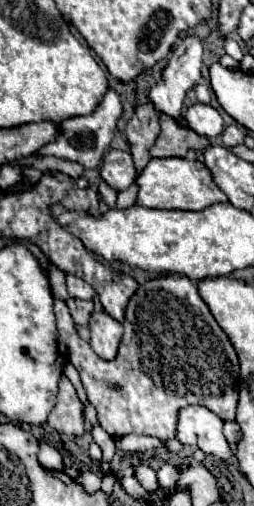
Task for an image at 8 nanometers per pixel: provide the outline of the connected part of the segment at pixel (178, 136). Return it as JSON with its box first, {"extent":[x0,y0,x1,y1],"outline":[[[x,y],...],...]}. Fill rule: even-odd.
{"extent":[150,115,208,157],"outline":[[[168,115],[160,119],[162,131],[156,143],[150,147],[150,157],[186,157],[188,149],[204,149],[208,147],[208,139],[194,133],[192,129],[182,127]]]}

